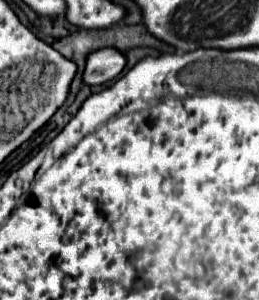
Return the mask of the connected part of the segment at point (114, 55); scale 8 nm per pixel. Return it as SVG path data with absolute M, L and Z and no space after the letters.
M103 48L103 50L91 52L85 62L83 82L87 86L105 84L115 76L119 76L123 66L125 66L125 56L115 48Z

